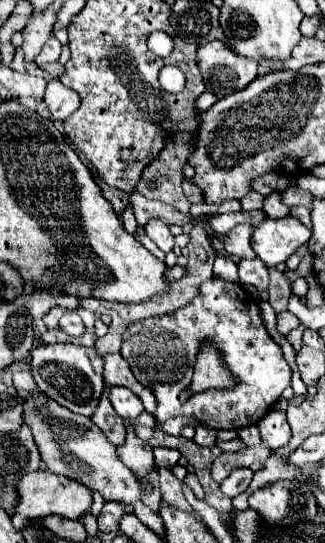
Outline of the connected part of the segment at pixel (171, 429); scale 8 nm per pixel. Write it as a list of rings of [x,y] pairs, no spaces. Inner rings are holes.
[[[175,417],[173,421],[163,421],[163,423],[159,423],[161,431],[167,433],[167,435],[179,435],[181,427],[185,427],[185,425],[197,425],[197,421],[189,421],[187,417]]]

